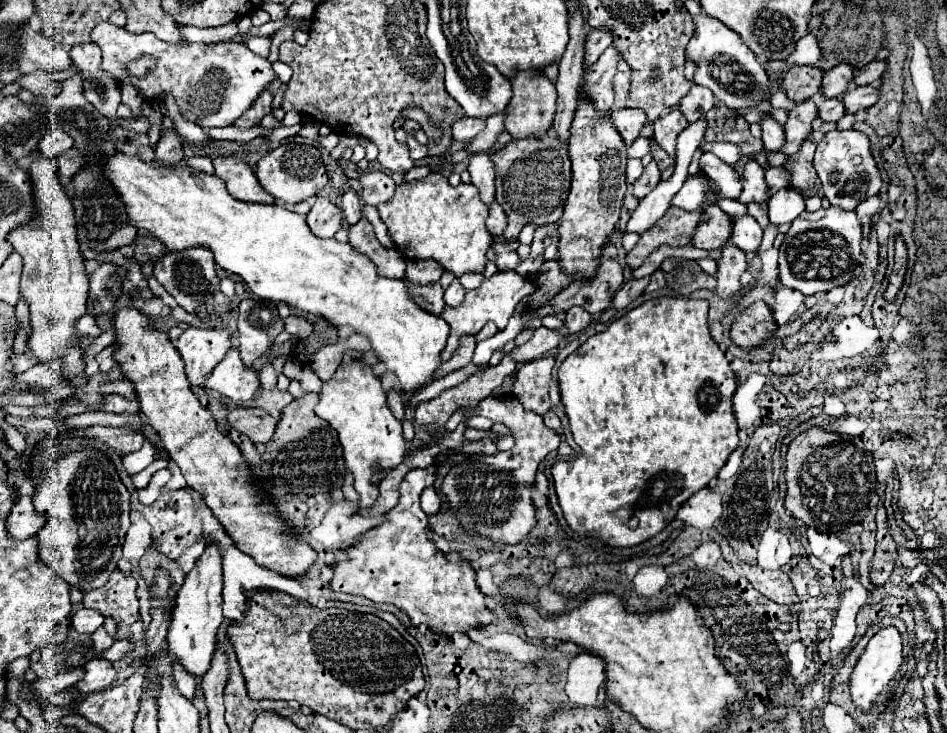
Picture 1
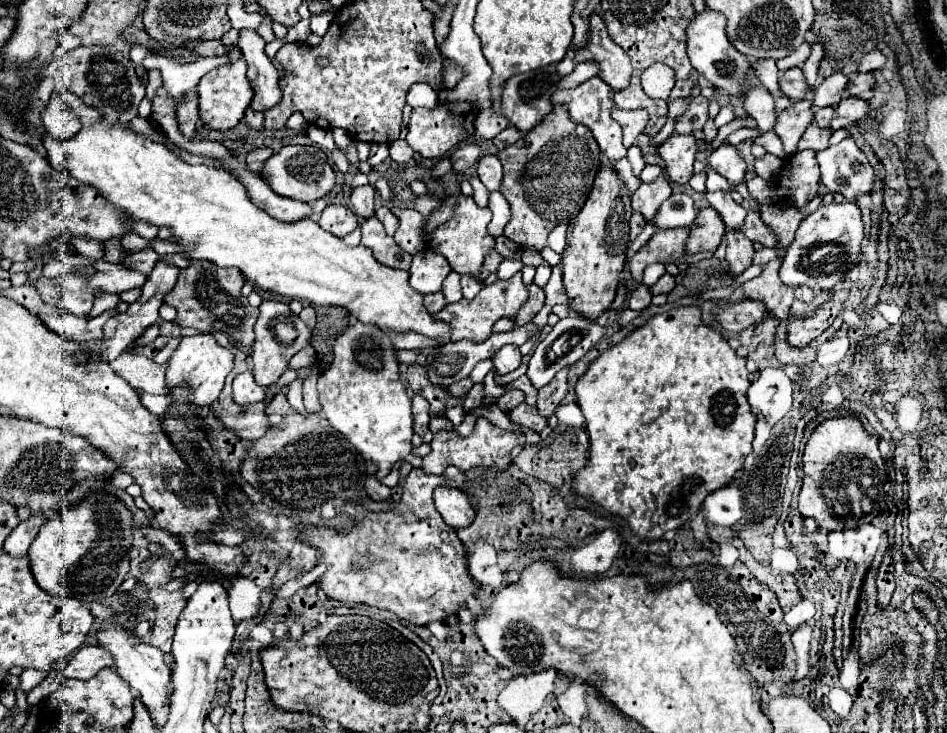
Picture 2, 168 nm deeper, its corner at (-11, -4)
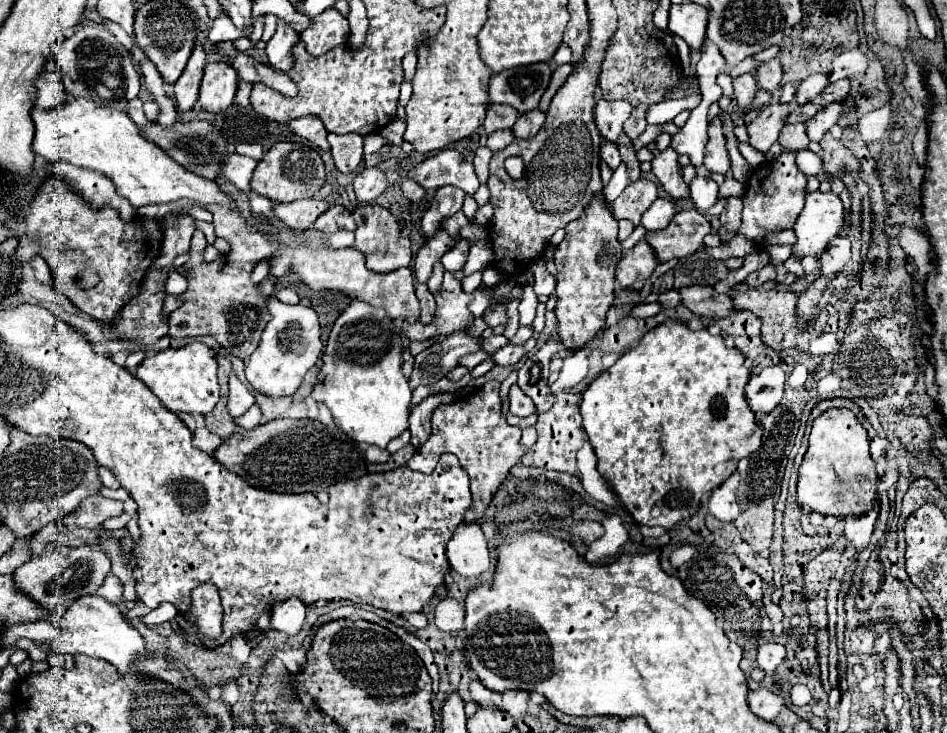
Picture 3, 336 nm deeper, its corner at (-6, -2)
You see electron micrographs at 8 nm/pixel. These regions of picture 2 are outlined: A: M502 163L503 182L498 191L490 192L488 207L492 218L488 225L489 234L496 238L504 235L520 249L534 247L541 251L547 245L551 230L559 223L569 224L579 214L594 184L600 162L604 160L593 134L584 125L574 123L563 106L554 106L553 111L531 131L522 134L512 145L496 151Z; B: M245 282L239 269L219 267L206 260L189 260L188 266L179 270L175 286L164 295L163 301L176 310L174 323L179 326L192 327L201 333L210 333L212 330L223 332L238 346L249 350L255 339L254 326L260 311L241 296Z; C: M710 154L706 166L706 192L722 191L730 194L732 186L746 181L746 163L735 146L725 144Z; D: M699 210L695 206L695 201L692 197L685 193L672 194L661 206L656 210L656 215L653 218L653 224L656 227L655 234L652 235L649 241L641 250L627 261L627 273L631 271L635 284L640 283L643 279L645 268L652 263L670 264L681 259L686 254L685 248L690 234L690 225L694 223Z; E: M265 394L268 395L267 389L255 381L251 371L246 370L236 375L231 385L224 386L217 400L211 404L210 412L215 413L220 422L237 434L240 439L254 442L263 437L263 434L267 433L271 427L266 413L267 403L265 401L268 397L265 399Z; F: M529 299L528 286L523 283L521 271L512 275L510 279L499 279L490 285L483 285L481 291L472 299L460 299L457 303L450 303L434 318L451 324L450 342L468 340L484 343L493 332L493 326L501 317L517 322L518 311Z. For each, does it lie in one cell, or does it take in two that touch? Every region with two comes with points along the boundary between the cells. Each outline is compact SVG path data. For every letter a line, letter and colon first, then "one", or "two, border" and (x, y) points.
A: two, border (499, 190), (506, 198), (510, 212), (510, 217), (503, 228), (504, 234)
B: one
C: two, border (707, 165), (721, 174), (731, 186)
D: two, border (656, 228), (679, 226), (687, 228)
E: two, border (231, 385), (231, 397), (239, 404), (264, 403)
F: one

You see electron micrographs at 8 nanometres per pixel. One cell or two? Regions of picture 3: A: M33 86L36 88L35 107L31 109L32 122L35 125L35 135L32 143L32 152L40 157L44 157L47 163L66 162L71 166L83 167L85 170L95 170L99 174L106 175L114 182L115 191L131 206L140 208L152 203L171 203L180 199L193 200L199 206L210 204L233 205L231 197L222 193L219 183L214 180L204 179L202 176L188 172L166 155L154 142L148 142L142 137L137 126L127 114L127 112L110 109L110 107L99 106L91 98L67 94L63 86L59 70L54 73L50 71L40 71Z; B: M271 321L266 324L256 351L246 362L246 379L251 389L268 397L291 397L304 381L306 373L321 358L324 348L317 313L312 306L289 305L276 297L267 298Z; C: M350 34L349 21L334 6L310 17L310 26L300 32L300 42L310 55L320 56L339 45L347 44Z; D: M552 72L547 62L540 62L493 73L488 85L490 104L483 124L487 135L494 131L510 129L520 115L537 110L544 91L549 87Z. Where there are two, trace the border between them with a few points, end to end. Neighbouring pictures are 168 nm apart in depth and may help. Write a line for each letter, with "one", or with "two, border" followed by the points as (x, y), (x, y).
A: two, border (67, 94), (63, 101), (52, 108), (43, 109), (35, 105)
B: one
C: one
D: two, border (490, 104), (509, 104), (520, 114)

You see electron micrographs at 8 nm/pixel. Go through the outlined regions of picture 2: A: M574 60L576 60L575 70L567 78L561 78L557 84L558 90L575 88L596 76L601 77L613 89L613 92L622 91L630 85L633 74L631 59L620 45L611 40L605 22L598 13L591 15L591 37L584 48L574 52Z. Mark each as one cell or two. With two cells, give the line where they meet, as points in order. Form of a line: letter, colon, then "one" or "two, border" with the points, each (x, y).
A: two, border (576, 62), (592, 59), (599, 67), (598, 75)

